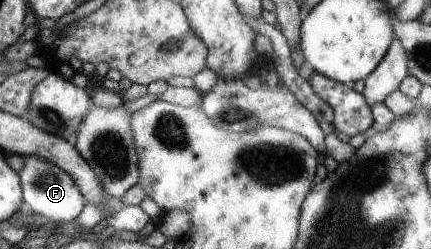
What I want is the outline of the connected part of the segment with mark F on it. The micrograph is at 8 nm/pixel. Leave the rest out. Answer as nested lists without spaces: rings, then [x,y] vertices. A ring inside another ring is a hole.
[[[26,156],[20,171],[21,186],[24,188],[24,205],[36,216],[44,217],[50,222],[66,224],[72,222],[87,204],[86,197],[70,178],[68,173],[53,165],[50,161],[35,156]]]

